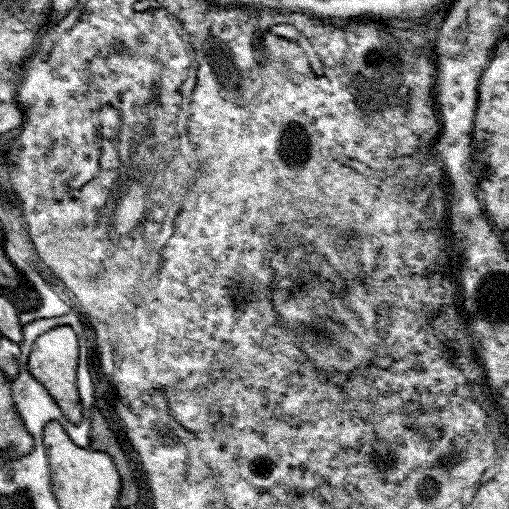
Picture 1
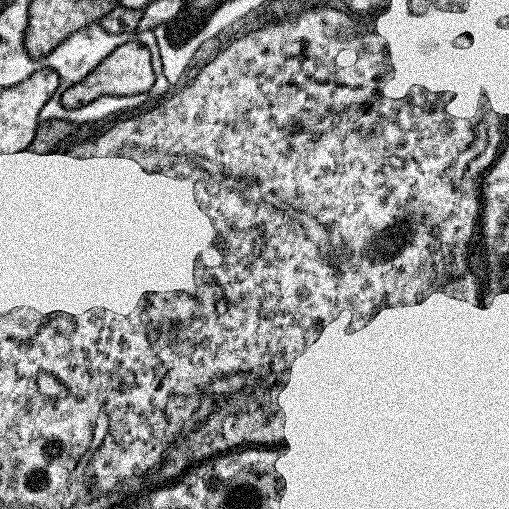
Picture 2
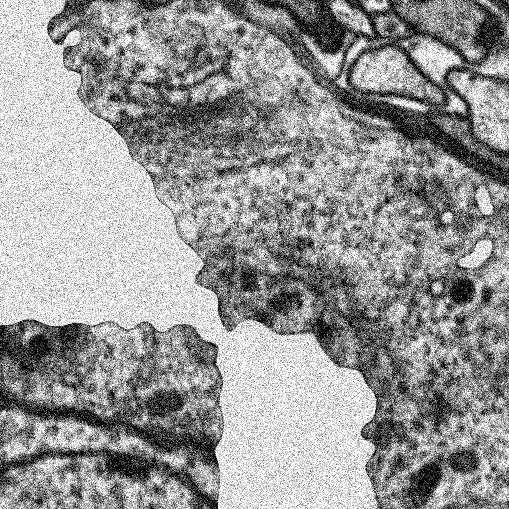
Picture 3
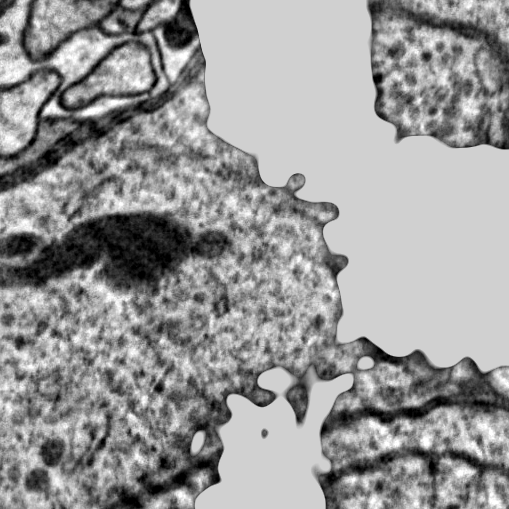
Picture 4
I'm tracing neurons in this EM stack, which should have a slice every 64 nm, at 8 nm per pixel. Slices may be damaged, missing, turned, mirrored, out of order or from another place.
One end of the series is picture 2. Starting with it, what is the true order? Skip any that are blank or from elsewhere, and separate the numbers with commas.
2, 4, 1, 3

